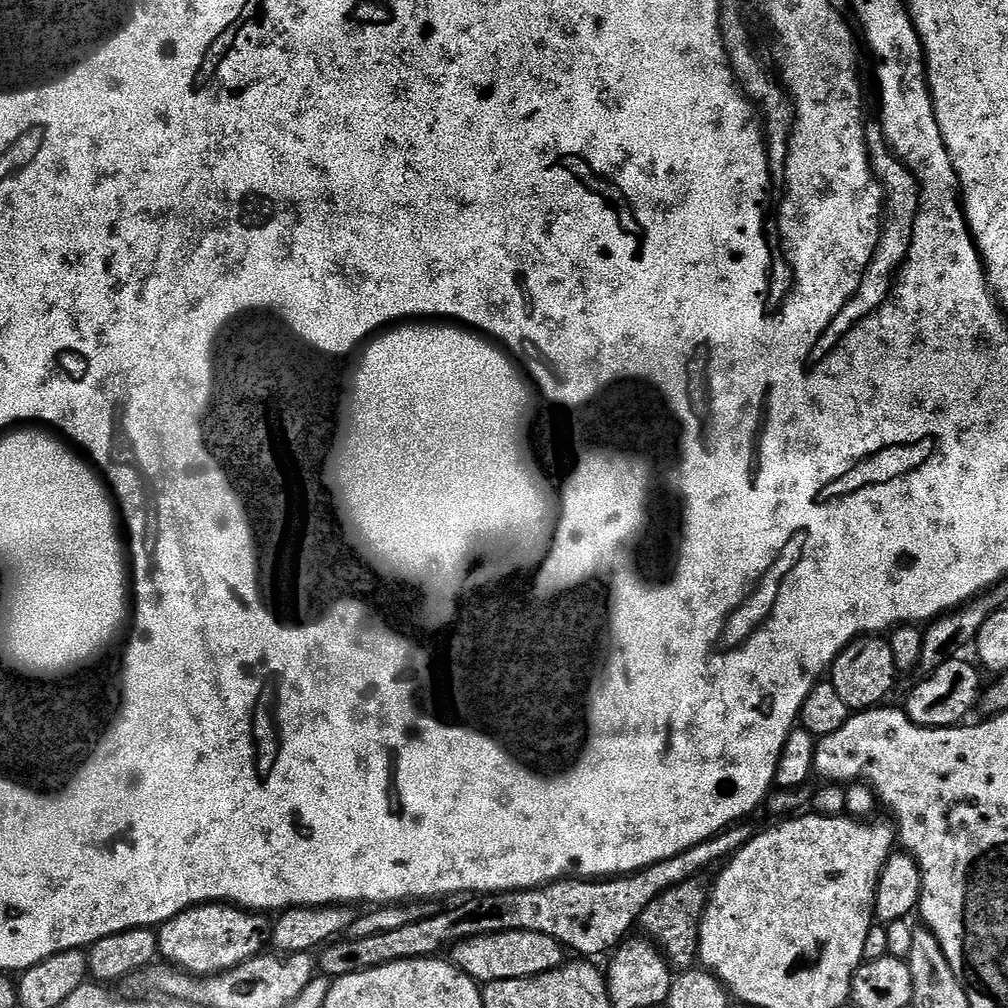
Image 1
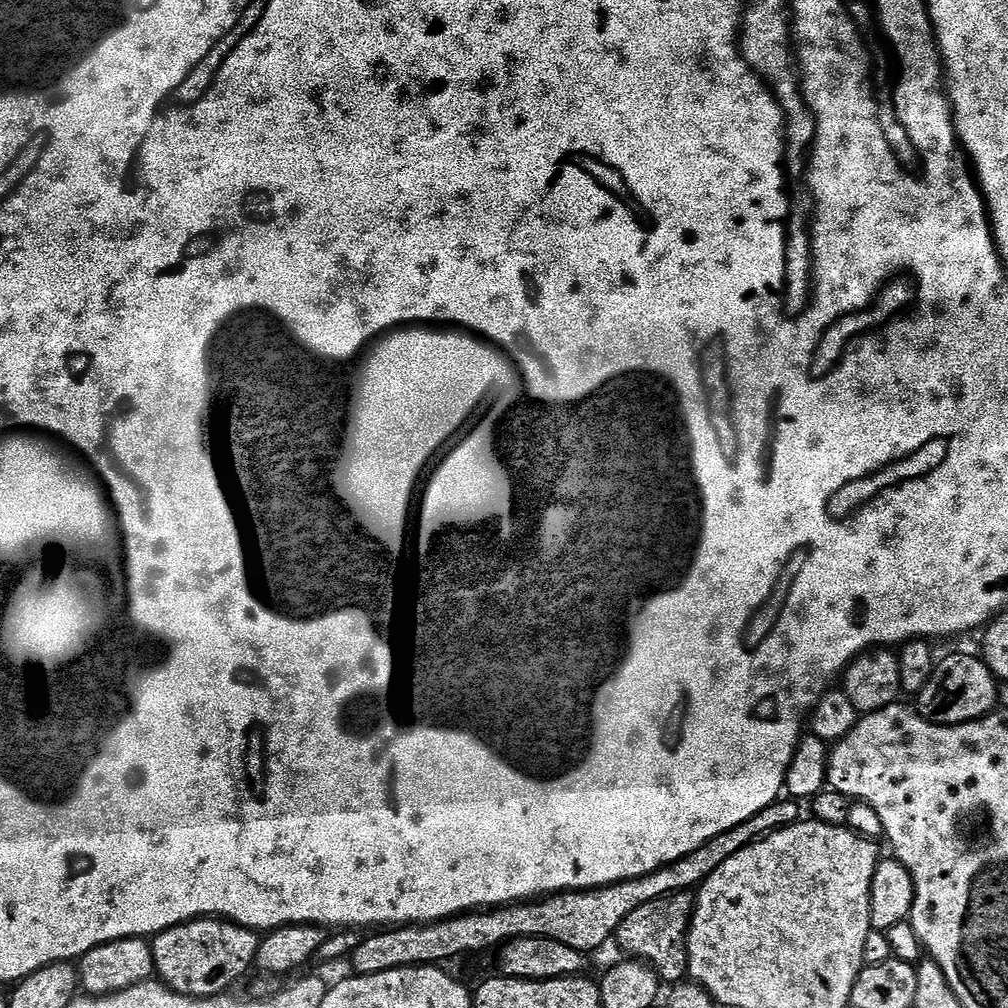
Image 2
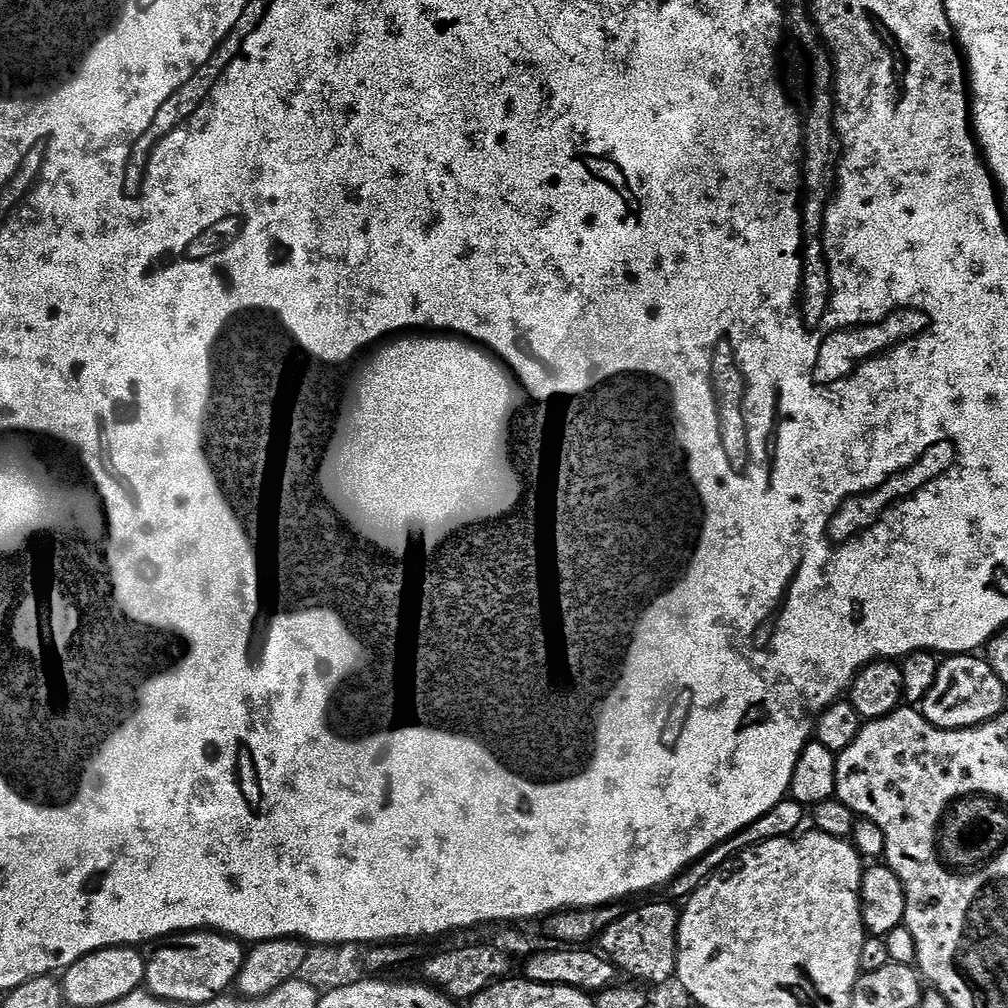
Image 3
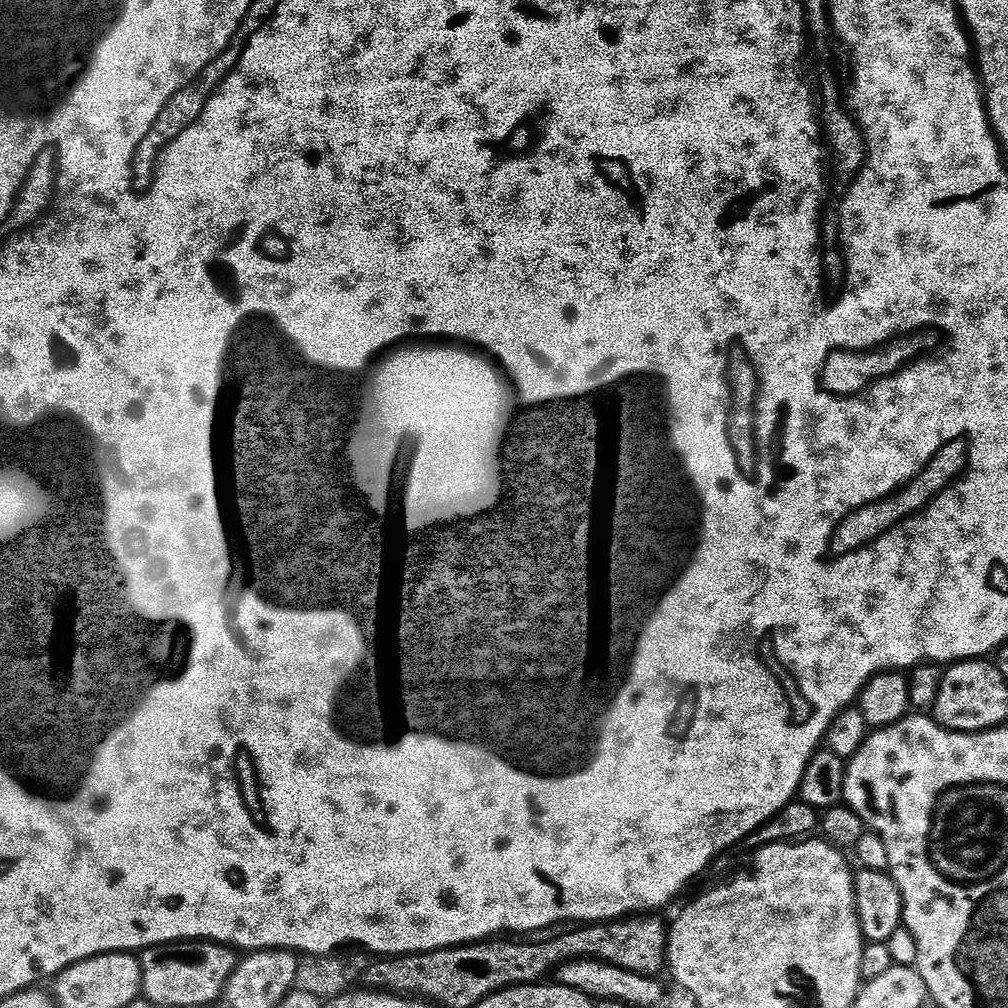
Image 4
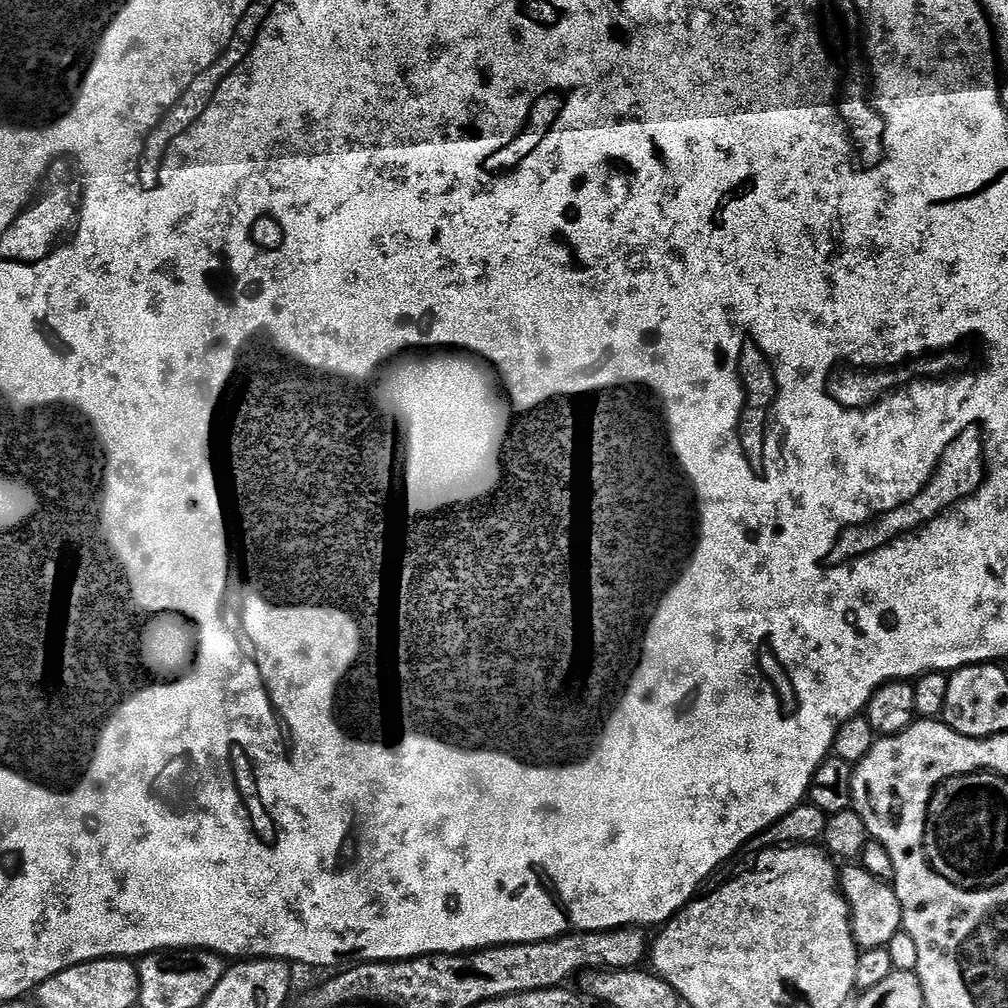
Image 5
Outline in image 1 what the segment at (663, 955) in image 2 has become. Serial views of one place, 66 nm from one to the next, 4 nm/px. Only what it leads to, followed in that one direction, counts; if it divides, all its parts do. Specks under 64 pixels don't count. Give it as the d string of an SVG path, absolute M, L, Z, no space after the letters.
M700 878L687 880L666 890L646 906L638 921L639 927L644 927L643 935L664 953L669 965L676 970L691 969L700 955L700 923L710 895L709 885L702 881Z

